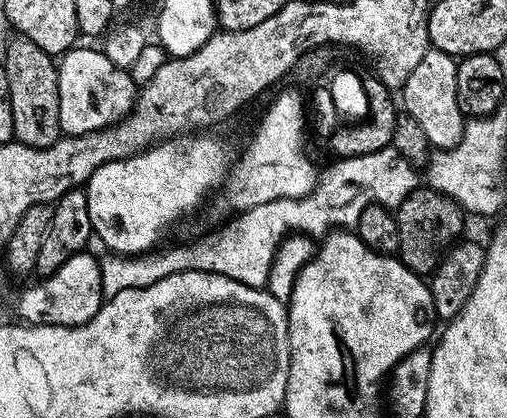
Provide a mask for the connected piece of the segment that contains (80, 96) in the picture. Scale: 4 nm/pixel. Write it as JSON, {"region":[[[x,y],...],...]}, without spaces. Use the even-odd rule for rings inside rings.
{"region":[[[74,46],[60,57],[57,64],[57,77],[59,78],[59,122],[61,131],[66,136],[82,136],[88,132],[94,132],[100,128],[106,128],[109,124],[118,124],[124,120],[133,109],[135,99],[135,87],[130,73],[123,68],[116,68],[110,62],[104,51],[93,48],[81,48]]]}

